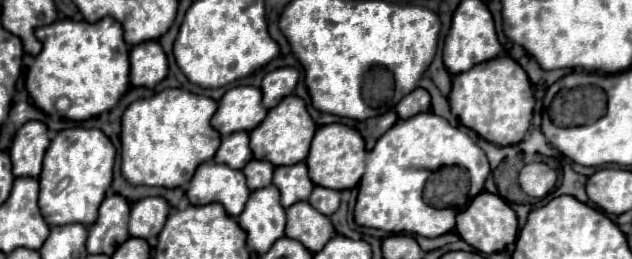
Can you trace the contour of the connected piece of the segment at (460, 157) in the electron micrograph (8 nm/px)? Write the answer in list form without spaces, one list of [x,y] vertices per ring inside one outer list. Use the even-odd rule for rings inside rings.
[[[423,112],[409,120],[397,120],[367,154],[367,168],[361,178],[355,204],[355,222],[359,226],[379,228],[393,234],[419,234],[427,238],[451,232],[455,228],[453,208],[439,210],[427,206],[423,202],[423,184],[429,172],[453,164],[469,170],[469,196],[477,196],[483,190],[491,168],[485,152],[465,132],[453,128],[445,118],[433,112]]]

